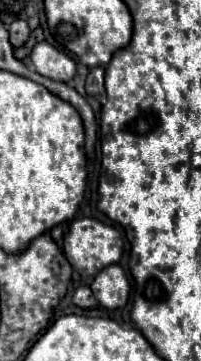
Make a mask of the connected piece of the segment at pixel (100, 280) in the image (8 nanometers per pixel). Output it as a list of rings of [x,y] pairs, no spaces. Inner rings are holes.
[[[109,265],[93,279],[91,291],[101,307],[119,309],[129,299],[129,281],[119,265]]]

